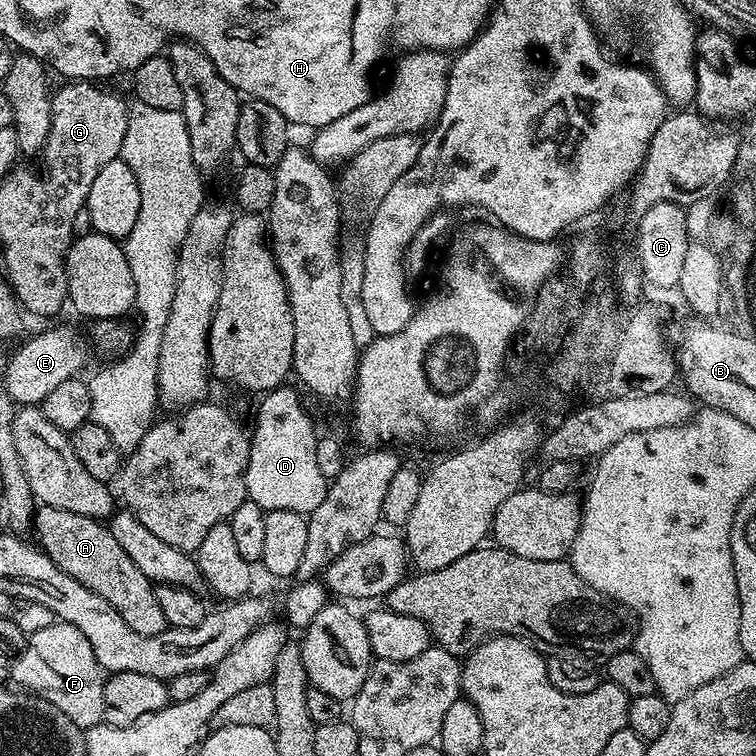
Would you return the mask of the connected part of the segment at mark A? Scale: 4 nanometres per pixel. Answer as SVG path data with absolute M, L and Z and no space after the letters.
M40 504L34 513L35 543L41 552L45 552L52 561L70 578L82 582L94 594L106 598L118 614L130 626L130 630L138 630L138 634L153 636L163 632L166 625L162 618L162 606L158 606L158 598L152 581L130 562L130 557L118 546L114 534L110 534L107 523L92 516L74 514L70 510L58 510L54 506Z

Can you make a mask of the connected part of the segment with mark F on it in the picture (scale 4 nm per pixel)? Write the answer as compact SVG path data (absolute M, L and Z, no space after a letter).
M51 622L27 637L24 648L12 662L11 683L58 706L81 730L104 719L105 673L90 650L86 637L69 624Z

